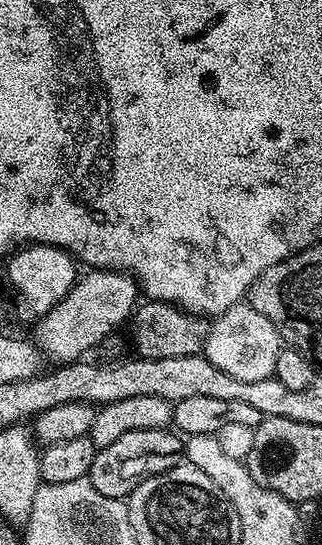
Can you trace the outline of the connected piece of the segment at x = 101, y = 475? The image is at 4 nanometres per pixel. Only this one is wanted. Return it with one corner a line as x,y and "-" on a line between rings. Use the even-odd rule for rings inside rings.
170,428
149,431
129,431
121,439
109,443
109,447
98,450
91,464
89,480
101,495
126,499
145,479
169,471
180,464
185,453
185,441
178,432

